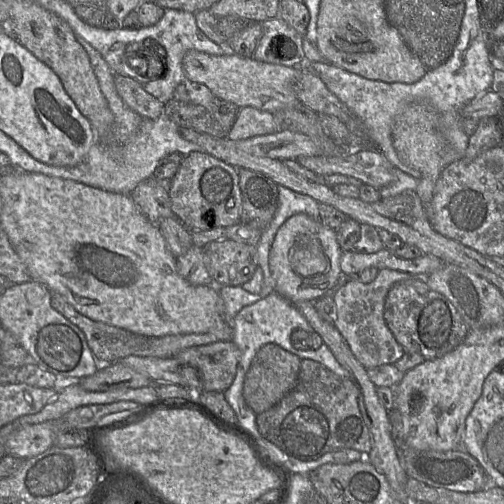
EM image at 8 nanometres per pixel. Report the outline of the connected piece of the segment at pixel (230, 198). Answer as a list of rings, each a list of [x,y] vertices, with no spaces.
[[[193,151],[184,156],[181,165],[170,180],[169,198],[171,209],[189,231],[206,231],[218,227],[229,227],[240,222],[242,194],[238,169],[206,152]]]

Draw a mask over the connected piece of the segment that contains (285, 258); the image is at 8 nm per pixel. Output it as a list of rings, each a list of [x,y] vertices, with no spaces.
[[[305,213],[292,215],[278,229],[269,253],[275,292],[291,303],[314,303],[344,275],[340,267],[341,254],[335,230]]]

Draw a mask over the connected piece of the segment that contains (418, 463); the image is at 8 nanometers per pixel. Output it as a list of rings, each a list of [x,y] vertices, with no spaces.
[[[406,446],[405,448],[397,448],[397,456],[408,477],[434,488],[474,493],[490,486],[490,479],[481,466],[463,448],[440,452],[435,450],[418,450]]]

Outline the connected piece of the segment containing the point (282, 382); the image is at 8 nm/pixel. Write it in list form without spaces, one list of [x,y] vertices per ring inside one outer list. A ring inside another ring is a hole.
[[[268,343],[254,356],[243,383],[243,397],[246,404],[256,413],[265,412],[275,406],[296,385],[301,359],[280,346]]]

